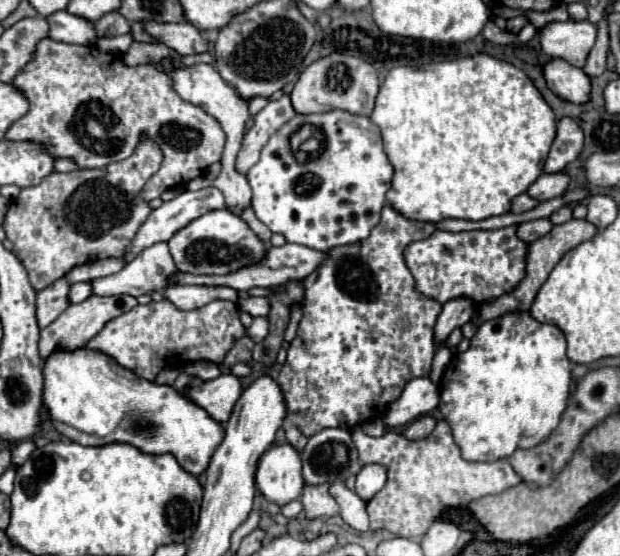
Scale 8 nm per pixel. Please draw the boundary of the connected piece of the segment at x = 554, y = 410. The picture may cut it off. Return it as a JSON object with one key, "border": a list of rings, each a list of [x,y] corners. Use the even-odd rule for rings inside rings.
{"border":[[[524,312],[524,314],[506,314],[504,318],[494,318],[494,320],[488,320],[488,322],[478,326],[478,332],[474,334],[474,338],[470,342],[470,350],[466,350],[466,352],[456,356],[456,368],[454,368],[454,358],[452,358],[452,362],[448,364],[448,368],[444,370],[444,376],[442,376],[440,406],[438,408],[440,408],[442,416],[444,416],[444,420],[452,428],[454,442],[460,446],[462,458],[464,460],[472,460],[472,462],[492,462],[492,460],[500,460],[500,458],[512,456],[514,450],[518,450],[518,448],[534,448],[534,446],[542,444],[544,440],[548,440],[550,434],[560,424],[560,418],[562,418],[562,414],[566,410],[566,404],[568,404],[568,398],[570,398],[570,384],[572,384],[570,360],[566,356],[566,338],[564,338],[562,330],[556,328],[554,324],[540,324],[540,322],[536,322],[528,312]]]}

